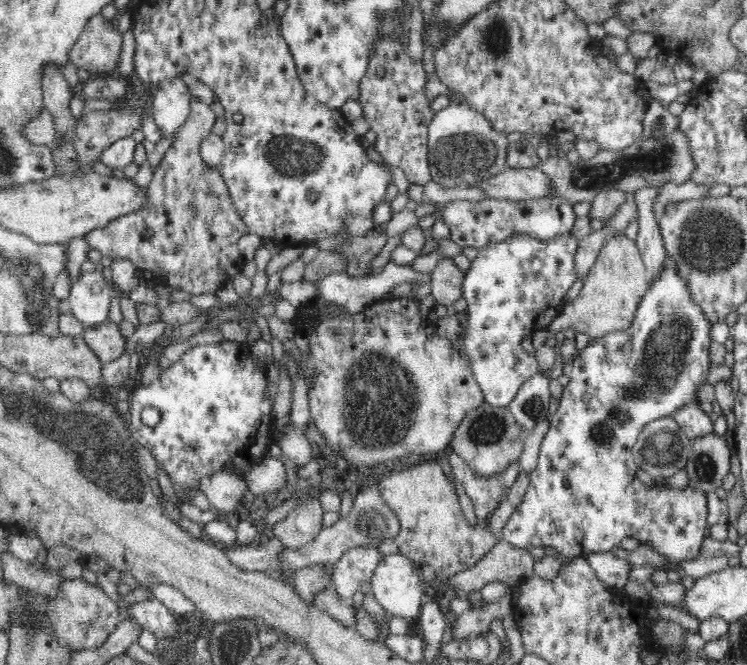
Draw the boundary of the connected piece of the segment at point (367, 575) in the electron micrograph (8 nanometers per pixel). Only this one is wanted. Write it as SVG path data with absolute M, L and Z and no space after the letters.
M352 547L333 564L332 586L342 599L350 602L360 585L370 581L380 558L377 547Z

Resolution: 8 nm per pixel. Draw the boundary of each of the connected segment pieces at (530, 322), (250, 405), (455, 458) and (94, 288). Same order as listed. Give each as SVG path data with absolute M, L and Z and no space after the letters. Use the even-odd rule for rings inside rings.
M571 233L561 234L548 240L540 240L530 235L514 235L504 242L490 244L478 249L470 268L463 276L461 297L466 300L467 308L459 318L464 327L460 340L454 345L462 353L470 356L470 369L484 395L484 401L494 407L508 407L516 397L522 384L539 373L535 356L524 351L521 344L526 336L533 336L534 330L550 325L562 312L564 296L576 282L574 258L578 250L578 239Z
M223 341L200 344L186 351L182 360L163 370L150 386L135 386L131 391L130 413L127 417L131 436L136 443L150 450L157 466L166 471L181 502L190 500L189 490L200 490L201 481L205 477L223 471L250 471L254 464L265 458L272 442L272 429L275 428L273 400L269 402L264 394L267 391L266 366L267 363L259 362L251 356L251 348L247 343ZM147 407L156 408L160 413L160 423L154 427L144 425L141 420L142 411Z
M454 452L450 454L449 461L452 466L452 474L462 485L474 505L474 515L478 517L476 520L478 525L484 531L490 530L489 514L498 508L498 504L502 502L506 493L510 492L511 486L519 476L521 470L519 459L510 463L505 471L491 476L476 475L466 460Z
M100 267L82 271L69 290L69 304L72 314L82 324L85 331L90 327L97 327L108 319L112 292L102 275Z

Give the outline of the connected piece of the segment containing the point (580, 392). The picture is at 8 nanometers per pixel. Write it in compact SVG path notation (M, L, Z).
M667 257L663 261L662 272L651 282L650 287L643 294L642 300L638 302L638 308L635 309L634 320L630 322L630 326L624 331L608 333L607 336L594 338L594 344L580 350L580 356L576 355L574 358L572 374L567 374L570 382L568 382L568 386L563 388L564 394L560 398L558 410L551 416L549 429L539 447L536 469L529 475L529 488L524 494L524 500L518 504L518 508L514 510L514 514L508 518L506 526L501 530L502 540L508 541L516 547L529 550L541 546L546 549L546 552L568 560L586 559L589 554L597 552L613 552L614 549L620 547L620 542L628 536L630 538L633 536L638 542L651 546L652 550L657 550L658 554L665 556L667 560L673 560L673 562L686 562L686 560L700 556L700 546L702 546L705 537L708 536L707 495L702 490L694 490L690 487L680 490L680 488L667 488L666 486L660 488L658 485L654 487L644 486L637 478L633 446L645 424L666 416L672 417L680 408L696 402L696 388L698 388L698 384L707 380L708 368L711 366L711 362L708 360L708 348L712 342L712 338L710 338L711 326L712 324L705 317L705 313L702 312L701 305L697 304L697 301L690 296L687 280L681 276L675 264Z

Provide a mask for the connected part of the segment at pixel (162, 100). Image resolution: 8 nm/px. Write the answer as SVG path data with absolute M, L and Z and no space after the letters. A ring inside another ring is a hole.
M180 77L161 83L159 90L153 94L151 111L155 123L163 133L163 138L156 144L154 152L147 155L148 164L153 169L158 168L163 152L173 144L174 136L188 118L193 99L188 85Z

